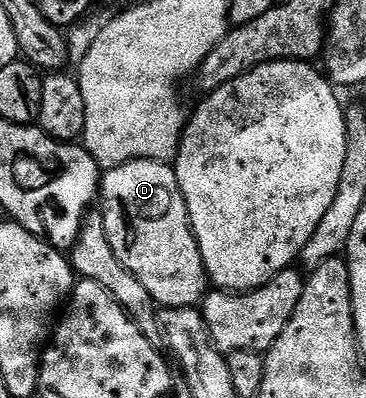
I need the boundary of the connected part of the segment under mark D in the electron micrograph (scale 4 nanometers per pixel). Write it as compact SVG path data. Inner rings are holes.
M134 159L116 167L106 168L102 172L98 198L103 199L101 214L105 221L105 237L117 253L117 261L145 285L149 297L163 309L168 307L195 307L202 304L204 295L209 290L209 280L197 237L191 228L189 209L181 193L181 185L175 176L171 163L162 163L152 159Z

